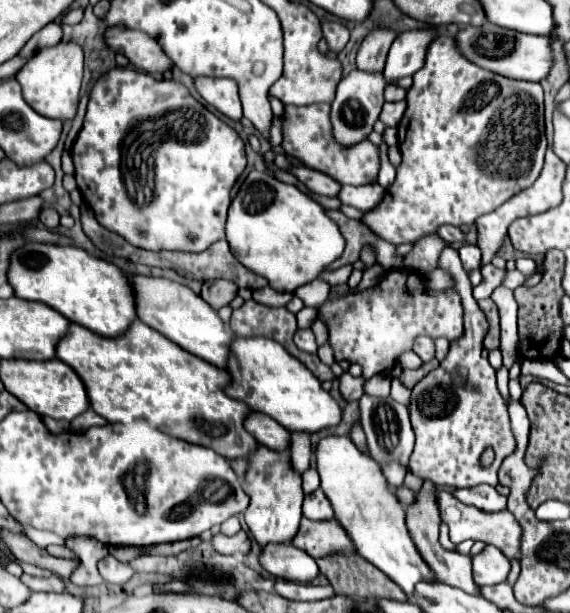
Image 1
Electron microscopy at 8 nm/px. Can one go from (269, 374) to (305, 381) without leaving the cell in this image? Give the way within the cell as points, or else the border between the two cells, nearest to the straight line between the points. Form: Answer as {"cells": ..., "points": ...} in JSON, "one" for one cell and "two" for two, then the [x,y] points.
{"cells":"one","points":[[285,380]]}

